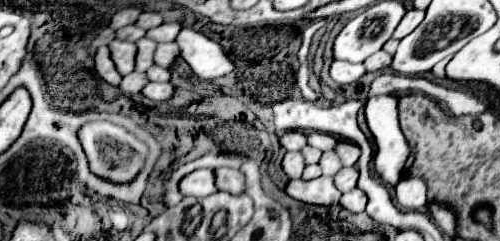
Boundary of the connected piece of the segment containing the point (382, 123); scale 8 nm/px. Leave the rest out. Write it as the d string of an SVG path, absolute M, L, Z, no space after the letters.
M391 94L374 96L374 98L368 98L364 107L368 128L376 140L376 148L378 148L378 152L374 156L374 168L378 172L378 176L390 186L396 186L400 182L402 172L404 172L404 164L410 156L410 146L408 146L408 142L400 130L398 100L398 97Z

